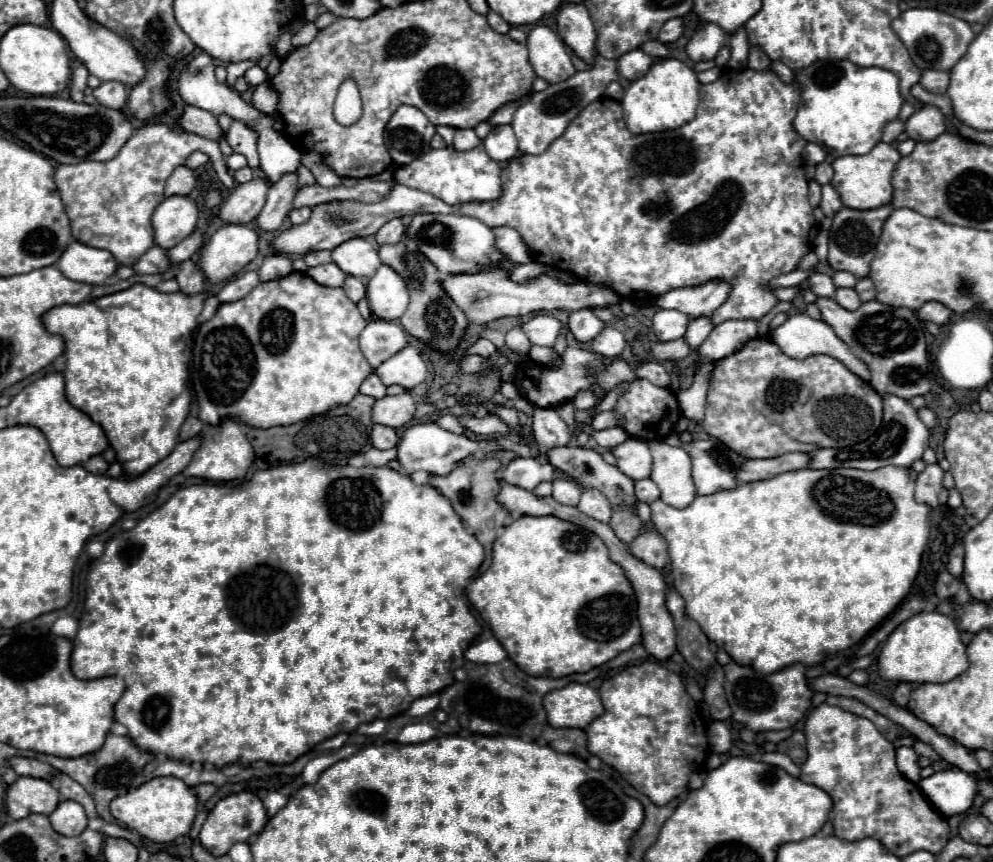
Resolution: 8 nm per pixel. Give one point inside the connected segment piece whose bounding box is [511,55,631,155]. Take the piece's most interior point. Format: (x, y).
(538, 122)

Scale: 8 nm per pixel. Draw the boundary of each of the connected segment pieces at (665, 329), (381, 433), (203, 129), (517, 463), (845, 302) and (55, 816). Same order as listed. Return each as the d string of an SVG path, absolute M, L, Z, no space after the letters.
M661 309L653 317L653 333L659 341L673 341L685 335L689 317L681 311L667 311Z
M373 425L371 441L373 441L373 447L377 447L377 449L391 449L391 447L395 447L399 443L399 437L397 437L393 427Z
M193 105L183 107L183 115L179 119L179 125L181 125L181 129L185 129L189 133L197 133L197 135L203 135L203 137L215 139L215 141L223 135L223 131L217 123L217 117L213 117L209 111L197 109Z
M515 459L503 469L503 479L511 485L531 491L541 481L553 481L555 467L549 463L537 463L535 459Z
M837 289L835 301L837 301L841 307L849 309L849 311L853 311L853 309L857 309L857 307L861 305L861 299L859 299L859 295L855 293L855 289Z
M69 799L57 805L57 809L49 815L49 821L57 833L67 837L79 835L87 827L85 809L77 801L69 801Z

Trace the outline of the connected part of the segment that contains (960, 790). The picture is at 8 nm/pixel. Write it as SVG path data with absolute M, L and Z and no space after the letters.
M961 769L937 771L927 779L919 781L919 787L925 791L929 801L941 811L941 815L951 817L965 813L977 793L977 781Z

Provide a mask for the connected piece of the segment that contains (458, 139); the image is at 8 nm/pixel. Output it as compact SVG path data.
M457 129L455 131L455 139L453 139L453 147L459 151L469 151L473 147L477 147L481 143L481 139L475 135L473 129Z

